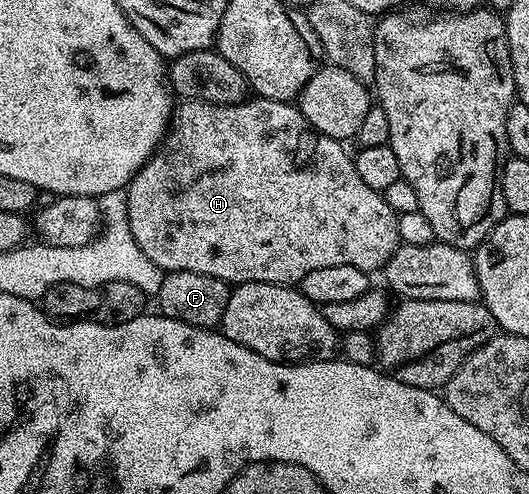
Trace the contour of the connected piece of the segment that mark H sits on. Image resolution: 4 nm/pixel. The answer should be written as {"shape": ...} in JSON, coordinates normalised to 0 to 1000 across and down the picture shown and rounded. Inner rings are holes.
{"shape":[[[463,198],[450,211],[399,211],[397,206],[382,206],[380,202],[350,202],[331,213],[325,241],[318,253],[318,265],[310,271],[310,281],[302,285],[302,298],[287,310],[285,324],[280,324],[257,348],[253,362],[242,370],[242,455],[246,457],[246,474],[253,474],[253,490],[261,490],[261,498],[268,506],[268,514],[276,514],[276,522],[284,522],[284,530],[291,530],[312,553],[319,551],[365,551],[367,555],[397,555],[405,563],[427,569],[433,579],[448,575],[471,575],[473,571],[495,571],[497,575],[543,575],[546,579],[565,577],[571,563],[578,563],[578,555],[586,555],[592,547],[609,547],[609,538],[669,538],[677,547],[698,555],[716,553],[732,534],[733,524],[749,512],[760,488],[752,474],[752,449],[749,447],[752,431],[728,409],[724,395],[707,385],[699,385],[699,377],[692,377],[692,368],[684,368],[684,358],[673,342],[671,322],[662,314],[645,285],[624,279],[616,271],[599,267],[595,259],[586,255],[586,247],[578,247],[578,239],[567,229],[565,217],[558,209],[539,206],[533,202],[495,202],[490,198]]]}

